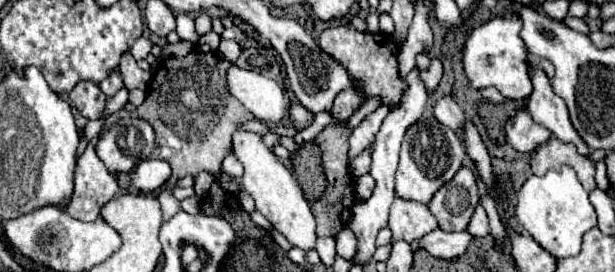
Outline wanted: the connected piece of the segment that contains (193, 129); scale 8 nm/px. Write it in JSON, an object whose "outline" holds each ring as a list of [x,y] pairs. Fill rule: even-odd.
{"outline":[[[193,50],[183,58],[165,58],[151,78],[145,102],[137,108],[137,116],[151,122],[157,140],[151,158],[169,162],[173,174],[165,188],[173,188],[179,178],[199,172],[217,174],[223,158],[231,152],[231,134],[241,122],[255,116],[229,92],[227,68],[231,64],[217,52]]]}

